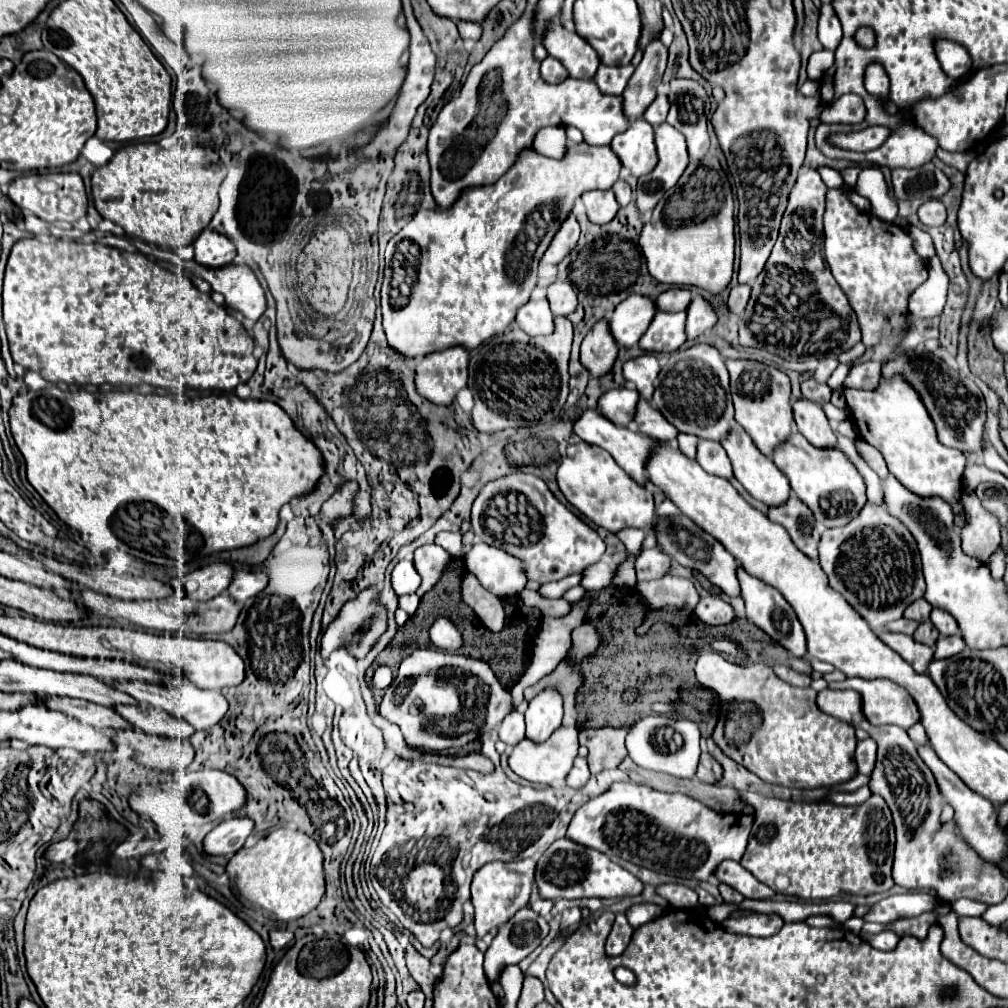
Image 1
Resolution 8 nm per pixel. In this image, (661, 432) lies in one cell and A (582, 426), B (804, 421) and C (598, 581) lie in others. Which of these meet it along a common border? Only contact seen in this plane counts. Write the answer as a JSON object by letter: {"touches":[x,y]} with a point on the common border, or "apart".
{"A":{"touches":[647,436]},"B":"apart","C":"apart"}

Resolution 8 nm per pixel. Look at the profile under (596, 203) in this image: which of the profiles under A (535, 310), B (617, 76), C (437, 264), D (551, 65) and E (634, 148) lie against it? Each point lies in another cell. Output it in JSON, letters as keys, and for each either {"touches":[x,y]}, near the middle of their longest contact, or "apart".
{"A":"apart","B":"apart","C":{"touches":[593,189]},"D":"apart","E":"apart"}

